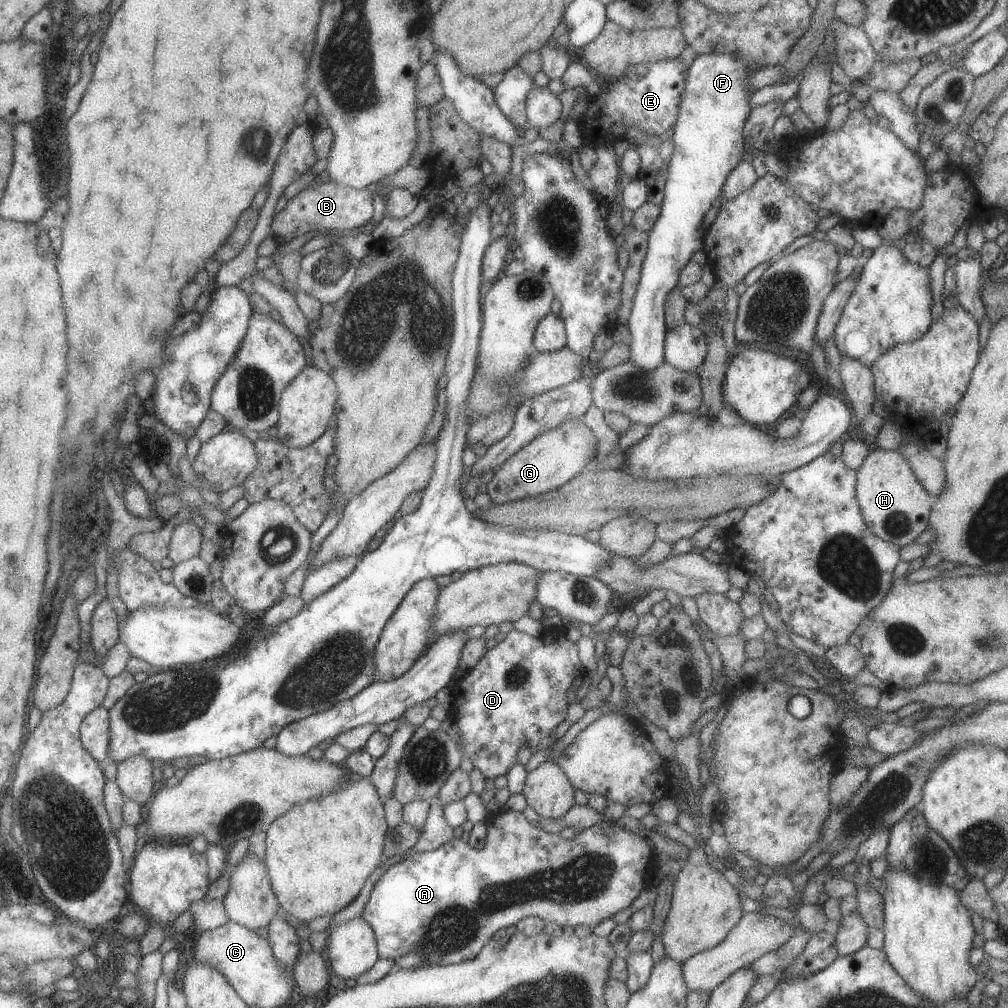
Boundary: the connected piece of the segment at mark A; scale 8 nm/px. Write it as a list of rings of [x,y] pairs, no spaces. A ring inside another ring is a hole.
[[[506,808],[499,809],[496,814],[490,815],[485,825],[487,835],[484,839],[485,845],[481,850],[474,850],[460,839],[453,838],[441,844],[436,850],[411,852],[407,858],[384,870],[383,875],[373,886],[367,904],[363,908],[363,914],[361,914],[363,921],[371,928],[374,934],[378,958],[389,958],[389,960],[393,960],[396,963],[396,968],[405,969],[427,964],[439,964],[439,966],[458,964],[463,960],[475,958],[479,950],[485,946],[485,942],[493,936],[494,932],[497,932],[500,928],[505,929],[506,927],[515,925],[519,920],[527,917],[539,918],[544,923],[555,924],[559,927],[569,926],[574,928],[578,924],[584,924],[592,928],[595,924],[599,924],[599,922],[607,918],[612,918],[621,909],[628,908],[633,900],[638,897],[641,890],[647,888],[647,885],[653,879],[656,855],[652,852],[649,844],[636,834],[631,834],[631,832],[627,832],[627,830],[623,830],[623,828],[619,828],[617,825],[613,826],[613,824],[609,824],[606,821],[596,823],[586,830],[579,831],[579,834],[573,836],[571,840],[565,840],[557,834],[539,830],[539,828],[536,828],[531,822],[527,821],[522,812]]]

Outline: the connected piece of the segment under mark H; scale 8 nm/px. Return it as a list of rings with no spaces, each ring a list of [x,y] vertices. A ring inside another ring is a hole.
[[[878,448],[865,456],[856,471],[855,494],[867,529],[898,548],[913,543],[927,529],[927,518],[936,500],[921,487],[907,460],[898,451]]]

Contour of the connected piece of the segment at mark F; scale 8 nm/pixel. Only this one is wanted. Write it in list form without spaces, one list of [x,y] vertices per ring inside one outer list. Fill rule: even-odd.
[[[721,52],[696,56],[685,74],[685,88],[681,94],[677,121],[673,126],[673,153],[668,165],[667,181],[664,184],[664,198],[660,205],[659,217],[648,233],[645,259],[640,270],[640,278],[632,301],[632,308],[627,316],[627,328],[630,333],[629,362],[641,370],[653,372],[659,364],[664,363],[664,307],[667,294],[679,286],[679,272],[690,262],[689,258],[703,249],[699,226],[711,202],[722,193],[723,184],[733,168],[742,162],[744,149],[742,129],[750,112],[749,96],[752,90],[747,88],[747,78],[759,71],[757,64],[747,64],[739,56]]]

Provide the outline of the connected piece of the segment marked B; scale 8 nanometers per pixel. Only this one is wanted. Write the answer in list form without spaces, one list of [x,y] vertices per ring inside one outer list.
[[[317,182],[297,192],[288,200],[285,208],[272,217],[270,233],[277,241],[281,239],[291,241],[317,228],[321,233],[360,228],[372,218],[372,200],[371,192],[366,187],[353,189],[333,184],[333,182]]]

